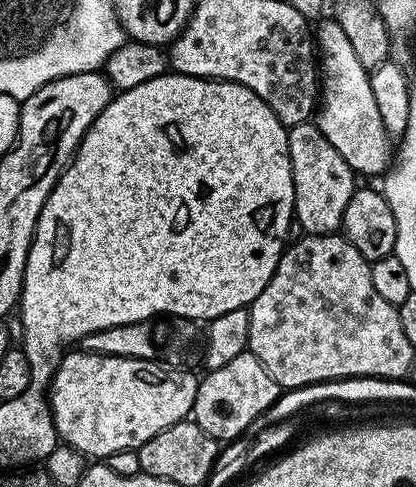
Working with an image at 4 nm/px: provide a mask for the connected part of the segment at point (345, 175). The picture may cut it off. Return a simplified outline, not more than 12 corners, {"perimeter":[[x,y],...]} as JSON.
{"perimeter":[[314,121],[287,131],[300,231],[333,234],[357,175]]}

